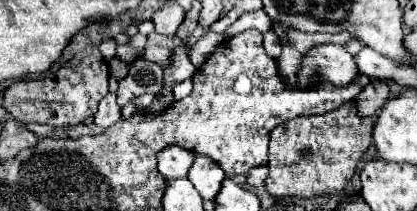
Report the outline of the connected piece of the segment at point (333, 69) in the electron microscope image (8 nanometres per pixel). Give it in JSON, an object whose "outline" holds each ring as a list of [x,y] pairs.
{"outline":[[[323,44],[317,46],[317,54],[313,54],[313,62],[305,62],[305,70],[301,70],[301,82],[313,74],[321,66],[321,74],[325,74],[327,82],[333,82],[335,86],[349,86],[359,76],[359,68],[355,64],[353,54],[349,54],[341,46]]]}

